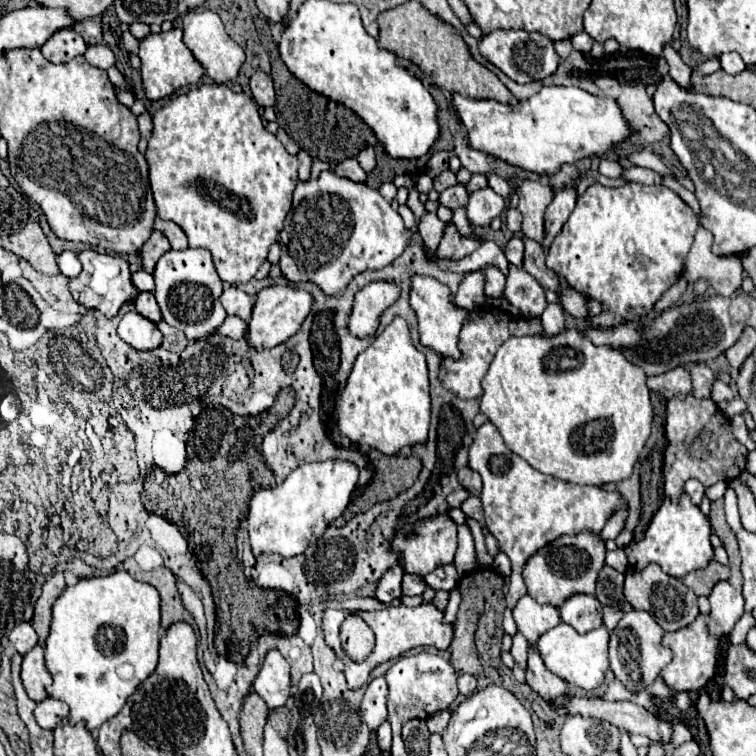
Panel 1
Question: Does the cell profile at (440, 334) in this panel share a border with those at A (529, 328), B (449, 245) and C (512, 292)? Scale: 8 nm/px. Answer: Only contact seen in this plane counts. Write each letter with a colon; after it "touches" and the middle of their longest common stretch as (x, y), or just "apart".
A: touches (458, 339)
B: apart
C: apart

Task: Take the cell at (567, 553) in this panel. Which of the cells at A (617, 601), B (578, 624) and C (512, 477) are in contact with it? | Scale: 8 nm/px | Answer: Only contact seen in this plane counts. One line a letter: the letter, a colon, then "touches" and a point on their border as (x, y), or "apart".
A: touches (596, 579)
B: touches (573, 595)
C: touches (544, 545)

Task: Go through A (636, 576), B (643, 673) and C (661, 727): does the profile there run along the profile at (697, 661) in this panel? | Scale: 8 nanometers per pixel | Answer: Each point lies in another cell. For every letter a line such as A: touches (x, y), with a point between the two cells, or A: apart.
A: touches (683, 626)
B: touches (672, 652)
C: apart

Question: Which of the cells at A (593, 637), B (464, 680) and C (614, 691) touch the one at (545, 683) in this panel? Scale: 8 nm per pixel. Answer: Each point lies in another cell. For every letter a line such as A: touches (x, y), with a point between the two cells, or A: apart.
A: touches (549, 669)
B: apart
C: apart

